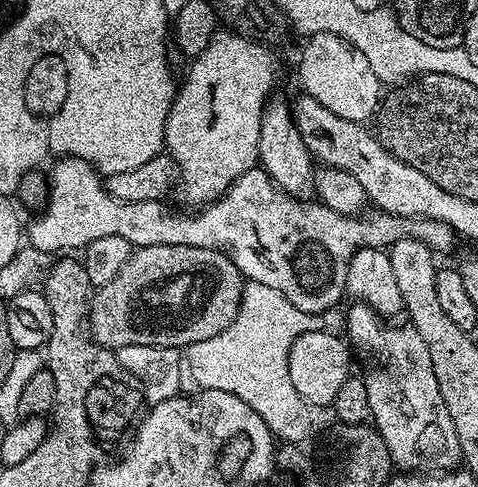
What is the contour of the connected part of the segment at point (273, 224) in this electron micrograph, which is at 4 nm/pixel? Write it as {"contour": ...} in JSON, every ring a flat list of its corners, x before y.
{"contour":[[60,157,55,160,56,164,52,167,51,173,47,176,48,183,48,198,47,202,42,207,42,213,32,224,27,224,26,227,26,239,29,244,43,251,49,253,56,253,59,247,77,247,77,249,83,249,90,245,90,241,98,241,98,237,126,237,126,241,132,243,133,248,149,247,150,245,190,245,194,249,214,249,215,251,223,251,225,255,231,257,234,261,234,265,238,265,240,274,244,276,245,280,252,280,254,282,260,282,262,285,270,285,273,289,278,289,282,293,283,297,286,297,287,301,296,305,301,311,305,311,308,314,323,316,324,311,328,311,340,298,345,298,348,286,346,285,346,277,348,276,348,266,350,261,354,257,354,253,362,247,376,247,379,249,391,248,392,244,402,241,403,239,417,239,422,241,430,250,434,253,440,253,440,251,448,251,455,243,458,243,458,236,455,231,452,230,450,225,446,225,442,221,434,221,433,219,403,219,397,215,391,215,385,211,379,209,373,210,373,215,369,213,361,213,359,215,343,215,342,213,334,213,334,209,330,209,326,204,319,201,309,201,306,199,296,199,293,195,288,195,285,191,276,184,276,182,268,176,264,171,264,168,257,165,251,167,250,170,243,175,242,178,237,179,231,187,228,188,228,192,217,199,215,203,209,203,201,206,193,215,176,215,176,211,172,207,167,207,167,202,164,201,134,201,133,203,127,203,126,201,118,201,113,197,106,186,105,180,102,178,99,171,95,167,84,159,77,159,75,157]]}

